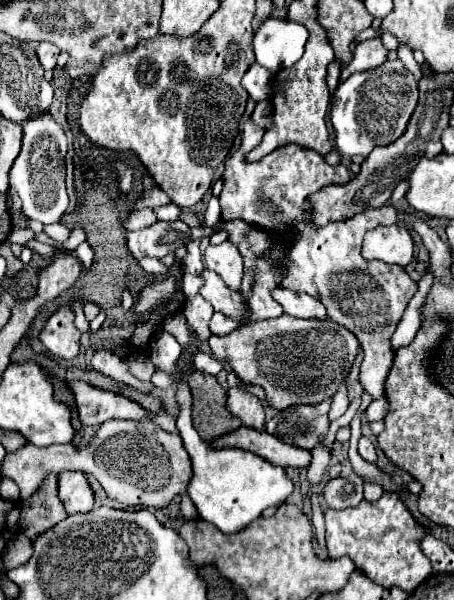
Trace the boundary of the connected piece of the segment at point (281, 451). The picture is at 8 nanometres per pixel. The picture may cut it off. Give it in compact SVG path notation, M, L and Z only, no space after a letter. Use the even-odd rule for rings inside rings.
M239 427L237 431L227 433L221 439L219 437L213 439L211 447L245 449L281 467L307 467L311 463L311 453L307 449L283 443L281 439L269 435L267 431L255 431L249 427Z

